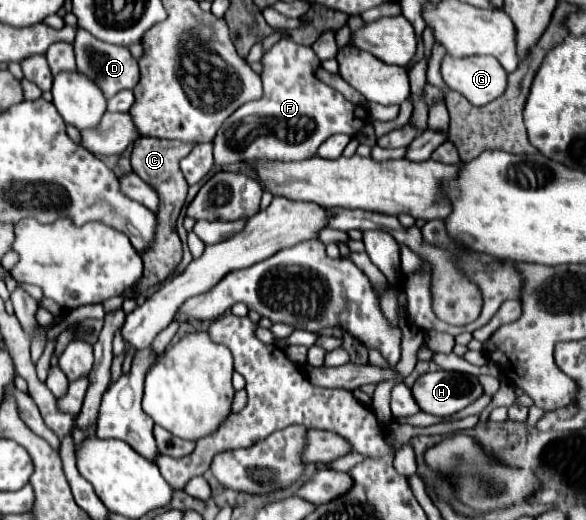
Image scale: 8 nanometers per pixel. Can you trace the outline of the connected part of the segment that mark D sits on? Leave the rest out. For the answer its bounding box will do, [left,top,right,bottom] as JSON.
[74,28,140,100]

